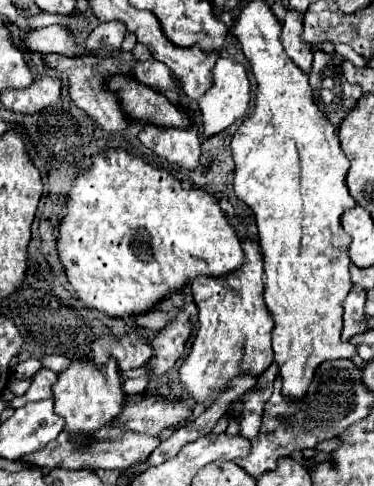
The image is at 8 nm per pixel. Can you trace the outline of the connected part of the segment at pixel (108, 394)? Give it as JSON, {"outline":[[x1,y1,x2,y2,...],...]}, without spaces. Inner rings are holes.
{"outline":[[109,358,103,368,97,368,93,360,71,360,71,364,57,374,57,382,53,384,55,414,65,420,65,430,73,442,81,432,89,434,109,426,123,408,123,396,125,394,121,390,121,376,117,374,115,358]]}

